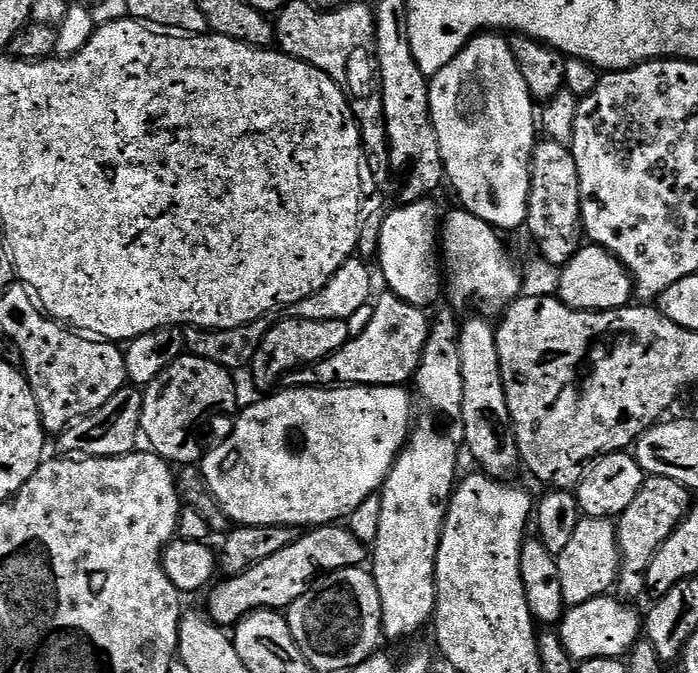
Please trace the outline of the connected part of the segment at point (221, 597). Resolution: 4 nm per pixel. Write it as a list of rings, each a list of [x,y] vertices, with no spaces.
[[[336,524],[313,527],[286,546],[286,550],[278,550],[278,554],[270,554],[270,558],[262,558],[262,562],[249,564],[242,574],[221,579],[221,584],[217,583],[207,593],[207,615],[217,626],[235,626],[252,612],[286,610],[298,602],[319,577],[343,568],[359,568],[365,560],[366,545],[347,527]]]

